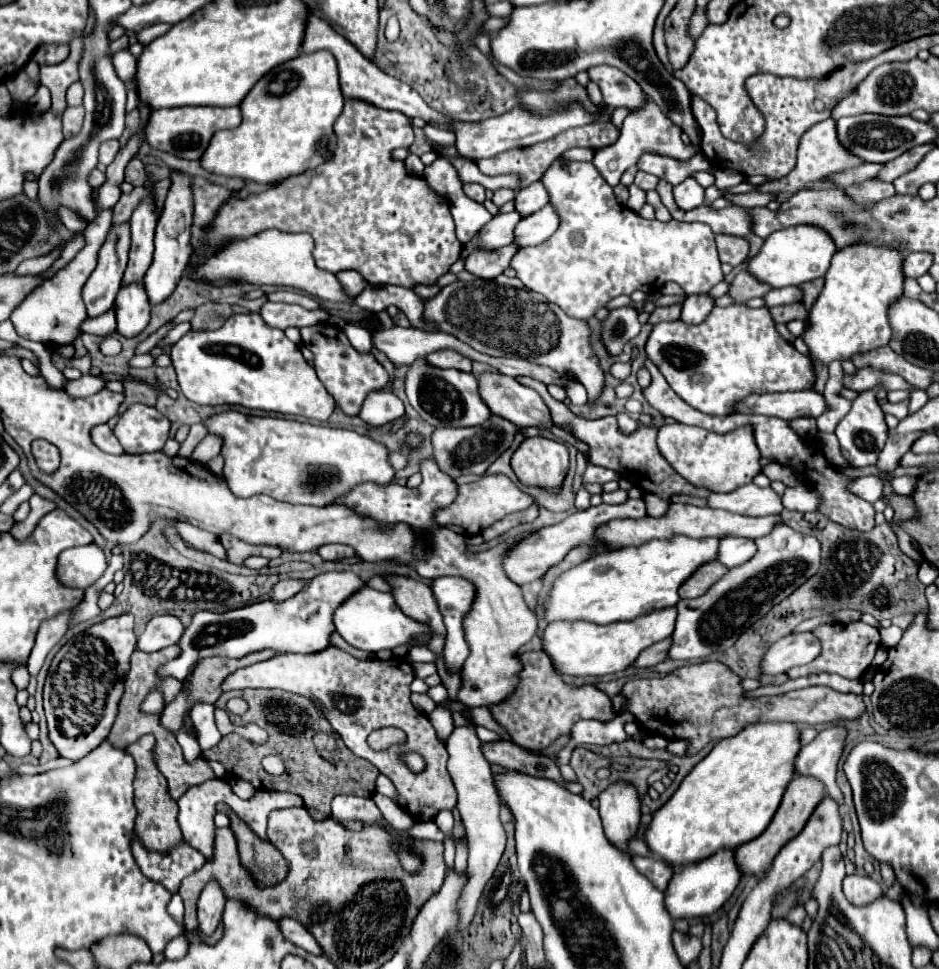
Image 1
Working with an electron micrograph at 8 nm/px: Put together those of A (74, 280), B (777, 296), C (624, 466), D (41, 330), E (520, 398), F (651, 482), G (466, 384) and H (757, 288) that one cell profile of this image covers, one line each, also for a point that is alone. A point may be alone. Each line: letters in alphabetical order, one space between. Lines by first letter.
A D
B
C F
E
G
H

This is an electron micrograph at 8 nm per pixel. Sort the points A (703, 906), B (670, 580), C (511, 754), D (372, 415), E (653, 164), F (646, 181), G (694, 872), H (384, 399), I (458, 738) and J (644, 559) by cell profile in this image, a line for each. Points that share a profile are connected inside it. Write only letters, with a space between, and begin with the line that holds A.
A G
B J
C
D H
E
F
I

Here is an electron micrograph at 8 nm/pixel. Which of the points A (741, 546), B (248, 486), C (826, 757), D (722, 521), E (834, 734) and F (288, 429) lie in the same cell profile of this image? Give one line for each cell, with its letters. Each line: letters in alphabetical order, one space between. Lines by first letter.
A
B F
C E
D

